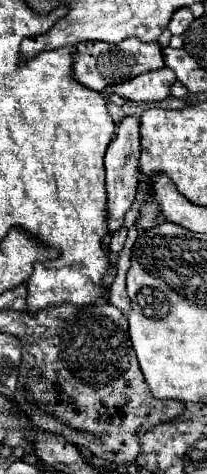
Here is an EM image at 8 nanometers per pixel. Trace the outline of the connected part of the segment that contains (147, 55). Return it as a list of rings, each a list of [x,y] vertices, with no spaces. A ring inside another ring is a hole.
[[[123,40],[119,44],[107,44],[107,42],[79,42],[77,52],[73,54],[73,76],[79,84],[91,88],[91,90],[103,90],[113,84],[121,84],[125,80],[131,80],[147,70],[159,70],[163,68],[163,50],[157,42],[143,44],[141,40]]]

